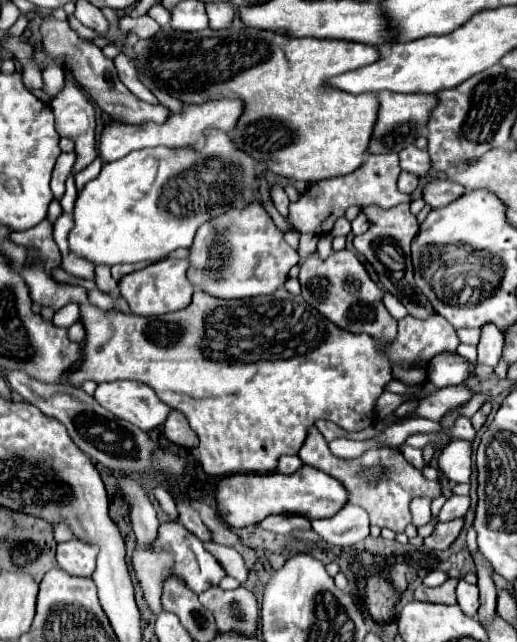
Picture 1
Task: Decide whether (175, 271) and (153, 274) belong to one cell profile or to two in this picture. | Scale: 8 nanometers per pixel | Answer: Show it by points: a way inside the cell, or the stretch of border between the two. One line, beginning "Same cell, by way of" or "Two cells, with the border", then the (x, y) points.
Same cell, by way of (163, 270)

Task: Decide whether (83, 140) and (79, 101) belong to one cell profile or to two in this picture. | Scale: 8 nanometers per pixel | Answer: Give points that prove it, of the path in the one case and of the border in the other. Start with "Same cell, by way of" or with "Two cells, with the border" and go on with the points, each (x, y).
Same cell, by way of (90, 135), (90, 114)

